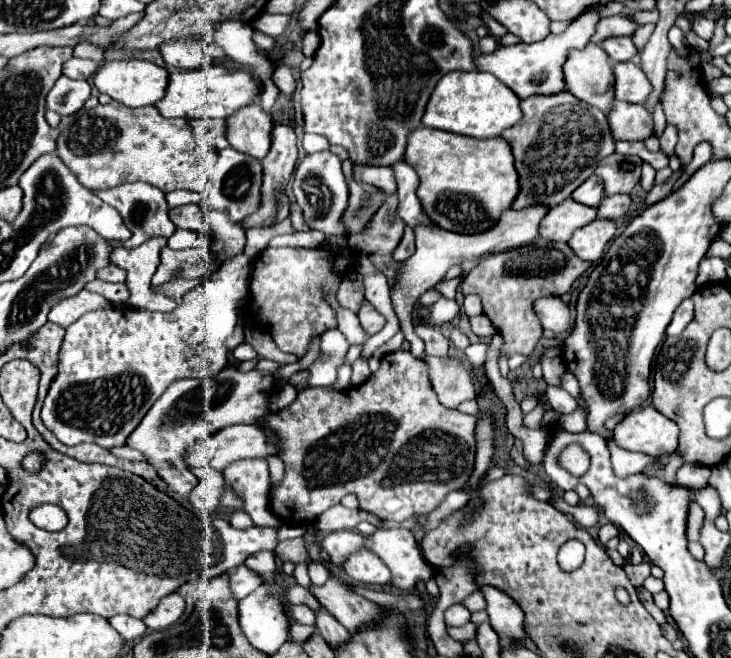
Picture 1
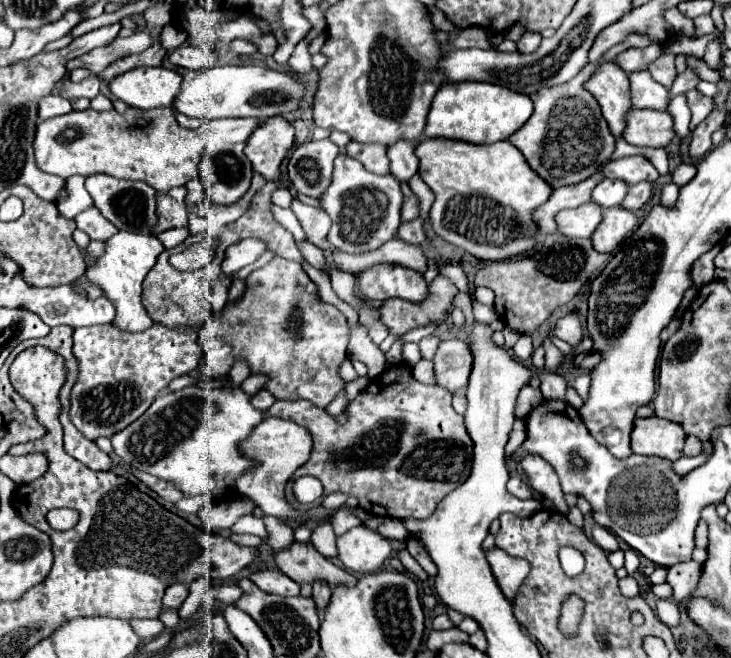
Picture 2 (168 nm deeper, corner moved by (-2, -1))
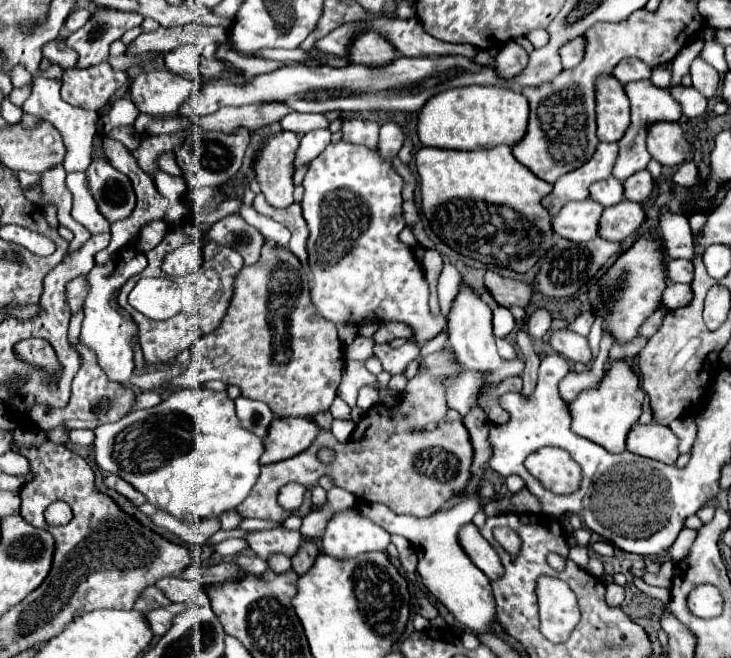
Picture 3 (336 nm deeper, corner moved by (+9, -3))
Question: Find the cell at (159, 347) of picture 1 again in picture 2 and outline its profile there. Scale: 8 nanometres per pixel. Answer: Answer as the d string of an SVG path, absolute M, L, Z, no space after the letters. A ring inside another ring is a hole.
M115 324L77 328L73 332L73 356L79 362L77 382L71 392L73 426L87 438L111 438L135 422L169 382L193 372L203 362L203 350L197 342L199 326L167 328L153 324L143 332L125 332Z

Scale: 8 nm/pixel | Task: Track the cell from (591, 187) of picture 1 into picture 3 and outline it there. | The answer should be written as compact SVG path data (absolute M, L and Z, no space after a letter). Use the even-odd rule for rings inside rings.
M614 176L600 180L596 184L590 186L590 196L600 202L602 206L614 206L620 200L624 200L624 186L620 180L616 180Z

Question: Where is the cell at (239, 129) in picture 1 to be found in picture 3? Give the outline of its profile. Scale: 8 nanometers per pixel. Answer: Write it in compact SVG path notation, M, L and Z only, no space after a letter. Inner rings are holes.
M278 132L264 138L262 150L254 164L260 188L274 208L288 208L294 202L294 158L300 140L294 132Z

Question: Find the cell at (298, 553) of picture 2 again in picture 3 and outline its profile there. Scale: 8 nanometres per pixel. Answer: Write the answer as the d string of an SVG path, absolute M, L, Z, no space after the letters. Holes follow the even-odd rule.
M276 526L272 530L254 530L248 532L246 538L248 546L260 556L260 558L268 558L274 552L282 552L286 556L296 554L296 546L300 546L300 542L304 540L300 532L288 530L284 526Z

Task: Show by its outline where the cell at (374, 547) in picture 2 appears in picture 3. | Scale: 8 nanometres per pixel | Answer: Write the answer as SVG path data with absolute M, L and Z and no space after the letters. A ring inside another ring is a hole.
M354 508L334 514L322 536L322 550L334 558L346 558L368 550L386 550L388 544L390 534Z

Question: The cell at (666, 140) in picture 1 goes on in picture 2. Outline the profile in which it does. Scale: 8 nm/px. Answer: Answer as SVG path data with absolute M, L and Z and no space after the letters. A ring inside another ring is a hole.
M687 68L684 72L678 74L674 80L670 90L670 99L672 100L680 93L686 93L689 90L695 89L699 81L697 74L691 68Z

